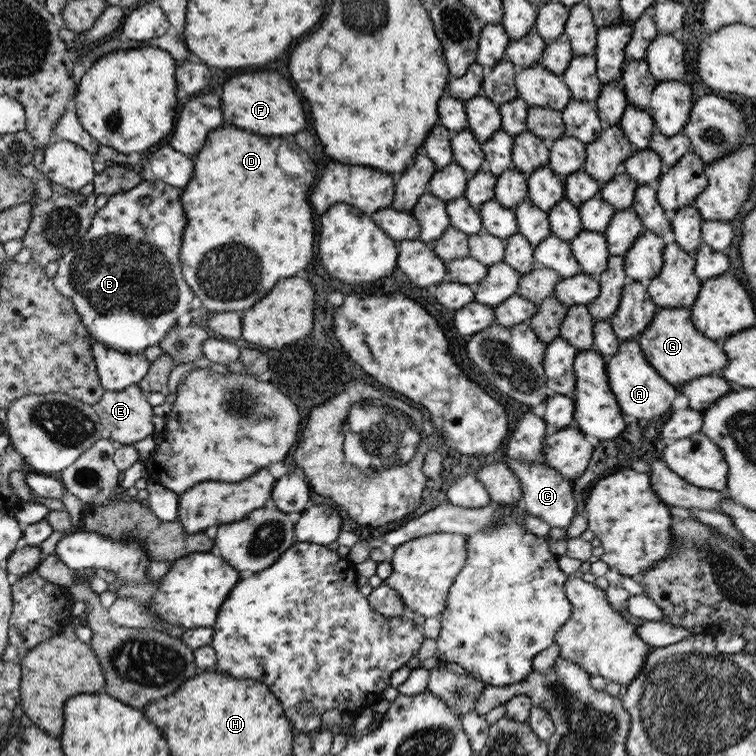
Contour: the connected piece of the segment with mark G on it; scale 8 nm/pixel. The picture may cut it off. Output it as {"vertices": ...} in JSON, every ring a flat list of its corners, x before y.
{"vertices":[[658,308,649,326,635,340,647,362,675,389,699,376,719,375,727,364,721,344,695,330,690,308]]}

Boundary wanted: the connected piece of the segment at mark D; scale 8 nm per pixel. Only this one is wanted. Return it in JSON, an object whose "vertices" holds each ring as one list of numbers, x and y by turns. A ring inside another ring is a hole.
{"vertices":[[233,126,215,128,207,136,203,150,197,154,189,184,179,194,187,217,181,234,179,266,183,280,199,298,206,315,217,311,243,312,251,308,275,286,277,280,295,276,313,258,315,228,309,190,317,168,313,162,307,162,307,176,285,176,275,164,275,146,277,142,267,136,261,138]]}

